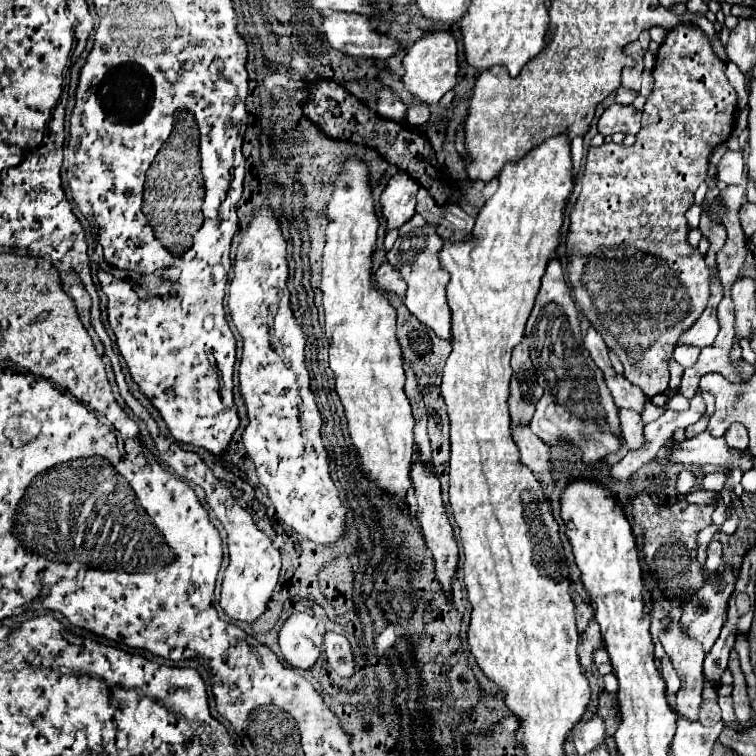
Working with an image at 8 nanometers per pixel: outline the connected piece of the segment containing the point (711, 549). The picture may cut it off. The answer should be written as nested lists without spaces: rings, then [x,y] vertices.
[[[711,540],[707,544],[707,570],[709,574],[715,574],[715,570],[719,570],[719,564],[723,562],[723,556],[721,556],[721,544],[717,540]]]

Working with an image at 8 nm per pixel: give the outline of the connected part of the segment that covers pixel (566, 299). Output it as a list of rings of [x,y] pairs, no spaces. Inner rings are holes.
[[[551,258],[541,278],[541,290],[529,316],[525,338],[529,340],[537,382],[543,388],[543,396],[539,398],[531,420],[531,430],[545,444],[553,446],[559,440],[567,440],[579,446],[583,462],[589,464],[615,452],[619,448],[619,410],[615,402],[611,402],[611,394],[603,382],[603,372],[595,366],[583,346],[579,312],[571,300],[561,262],[557,258]]]

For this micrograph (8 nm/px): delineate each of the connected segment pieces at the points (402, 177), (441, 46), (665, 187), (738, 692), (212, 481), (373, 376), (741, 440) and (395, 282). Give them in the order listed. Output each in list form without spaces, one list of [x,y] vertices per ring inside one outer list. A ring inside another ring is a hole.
[[[399,172],[389,182],[381,194],[383,216],[387,220],[387,230],[403,226],[415,214],[415,194],[419,184],[407,174]]]
[[[433,32],[421,40],[417,40],[403,58],[403,84],[425,104],[437,104],[445,92],[449,92],[457,82],[459,62],[457,62],[457,42],[449,32]]]
[[[691,22],[679,24],[667,32],[667,38],[657,52],[653,76],[655,76],[655,90],[651,92],[651,96],[645,102],[643,122],[641,122],[641,130],[637,134],[635,144],[625,146],[625,144],[605,142],[597,148],[595,146],[589,148],[589,154],[585,160],[585,172],[581,178],[581,194],[577,198],[573,212],[571,212],[571,224],[569,224],[569,234],[567,234],[567,272],[569,272],[569,282],[573,286],[573,292],[575,292],[577,306],[583,310],[583,314],[587,316],[591,326],[603,336],[609,350],[613,350],[621,358],[621,362],[625,366],[623,376],[629,382],[633,382],[635,386],[639,386],[645,392],[645,396],[649,396],[649,398],[653,398],[655,394],[663,394],[669,388],[669,360],[671,360],[673,350],[679,342],[679,336],[685,330],[689,330],[691,324],[695,324],[695,320],[705,310],[707,300],[709,300],[709,268],[705,264],[705,258],[699,254],[699,250],[687,242],[689,226],[687,226],[685,212],[693,206],[695,190],[707,178],[707,166],[709,166],[707,162],[709,162],[713,148],[727,142],[727,138],[731,136],[731,130],[735,126],[733,114],[737,110],[737,92],[725,76],[725,62],[715,56],[715,52],[711,50],[709,38],[701,32],[701,28],[691,24]]]
[[[731,650],[731,658],[729,658],[729,670],[733,672],[733,708],[735,708],[735,716],[739,722],[747,722],[751,718],[751,704],[749,704],[749,696],[747,696],[747,682],[745,676],[741,672],[739,666],[739,656],[735,650]]]
[[[91,310],[91,324],[99,336],[107,356],[113,364],[113,372],[115,372],[115,378],[117,378],[117,386],[119,386],[119,394],[123,396],[125,404],[133,410],[133,414],[137,418],[141,418],[147,428],[149,428],[149,434],[159,450],[159,458],[169,464],[181,478],[185,480],[191,480],[193,484],[201,486],[205,490],[205,500],[207,504],[211,506],[211,510],[215,512],[217,520],[223,524],[223,528],[227,530],[227,544],[229,544],[229,566],[225,570],[225,576],[223,576],[223,586],[221,586],[221,608],[225,610],[225,614],[233,620],[241,620],[241,622],[255,622],[265,610],[267,610],[267,604],[271,600],[271,594],[273,594],[273,588],[277,586],[277,580],[279,580],[279,570],[281,570],[281,556],[279,556],[279,550],[275,550],[275,546],[271,544],[271,540],[255,526],[253,518],[233,500],[231,492],[213,476],[213,472],[205,466],[205,462],[195,454],[195,452],[187,452],[187,450],[179,450],[179,446],[169,440],[169,438],[163,438],[155,420],[151,418],[151,414],[131,396],[129,392],[129,386],[125,382],[125,376],[121,372],[121,364],[119,364],[119,358],[117,354],[113,352],[113,345],[111,338],[109,337],[103,322],[100,320],[101,313],[99,311]]]
[[[351,158],[335,178],[333,194],[327,204],[321,292],[325,332],[329,338],[329,366],[335,374],[335,390],[345,408],[349,434],[363,472],[403,508],[411,486],[409,468],[415,454],[415,418],[403,392],[405,370],[401,346],[397,342],[397,312],[371,280],[371,256],[375,252],[377,228],[379,218],[371,196],[369,168],[363,160]]]
[[[733,424],[733,426],[725,432],[725,438],[727,438],[727,444],[729,444],[731,448],[747,448],[747,444],[749,444],[747,430],[745,430],[741,424]]]
[[[385,262],[377,272],[375,272],[375,282],[379,284],[381,290],[385,292],[395,292],[397,296],[403,296],[407,290],[407,282],[403,282],[399,270],[395,270],[395,266],[391,266],[389,262]]]

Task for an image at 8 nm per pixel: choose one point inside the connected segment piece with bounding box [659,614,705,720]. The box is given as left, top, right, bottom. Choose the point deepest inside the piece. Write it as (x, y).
(687, 656)

